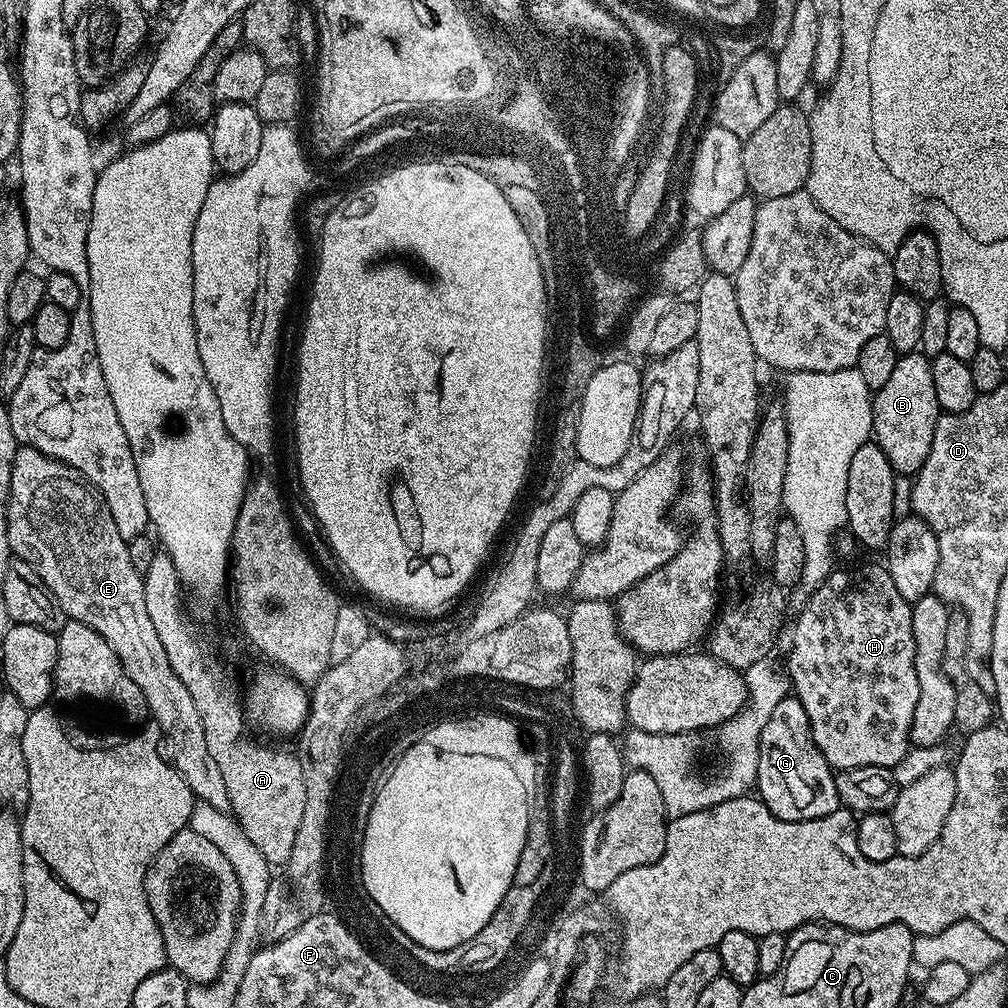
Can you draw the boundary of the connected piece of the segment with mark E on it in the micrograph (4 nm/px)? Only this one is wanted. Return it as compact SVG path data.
M23 446L16 449L10 490L8 533L13 557L34 566L38 578L46 582L70 620L90 626L110 642L110 650L118 654L126 674L146 697L148 715L156 719L168 743L170 763L183 778L184 786L199 803L228 812L230 794L226 794L222 770L206 747L198 706L194 706L190 690L182 686L182 678L174 674L154 622L150 622L144 577L134 570L128 541L118 534L114 514L110 514L102 494L70 465Z

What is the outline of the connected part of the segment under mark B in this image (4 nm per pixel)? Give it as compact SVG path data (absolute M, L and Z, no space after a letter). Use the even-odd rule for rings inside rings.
M923 352L903 353L897 359L894 371L890 374L890 382L886 386L875 389L872 398L872 436L874 443L886 454L890 466L901 477L915 477L920 467L926 462L930 454L930 442L934 442L934 426L942 415L938 406L938 398L934 395L934 374L932 373L932 361Z

